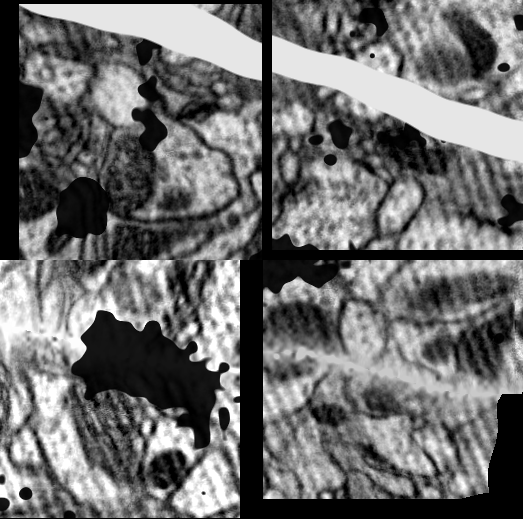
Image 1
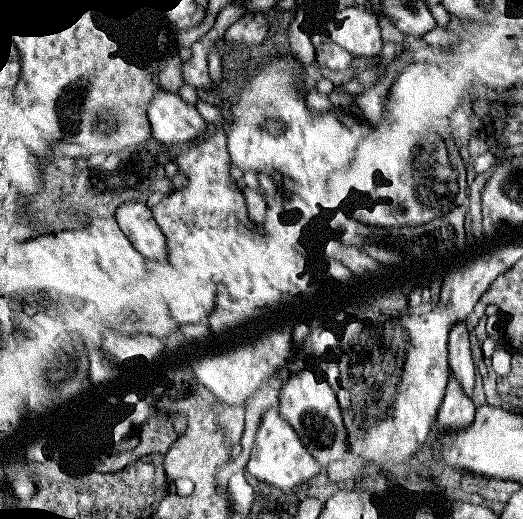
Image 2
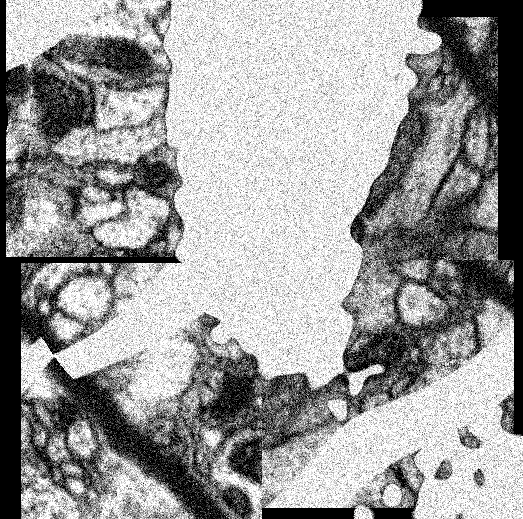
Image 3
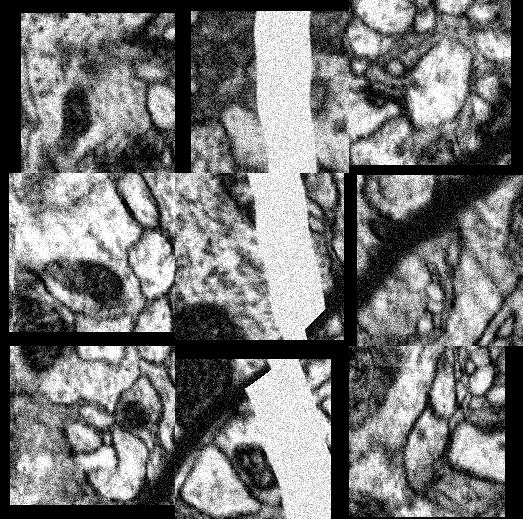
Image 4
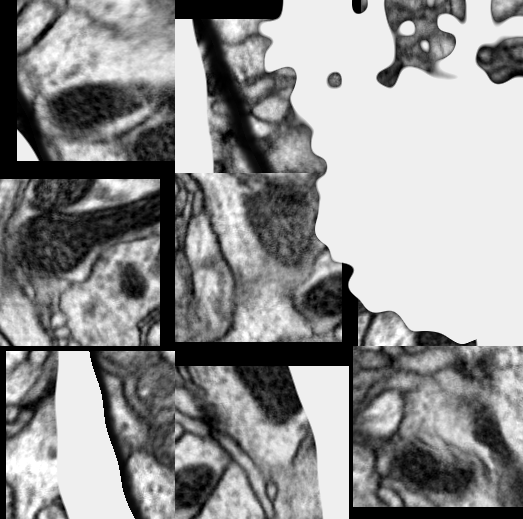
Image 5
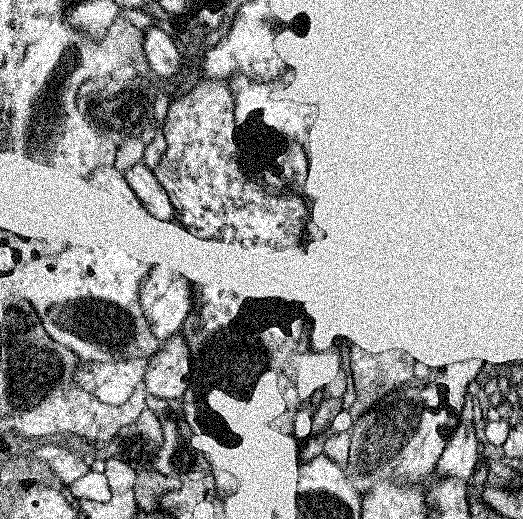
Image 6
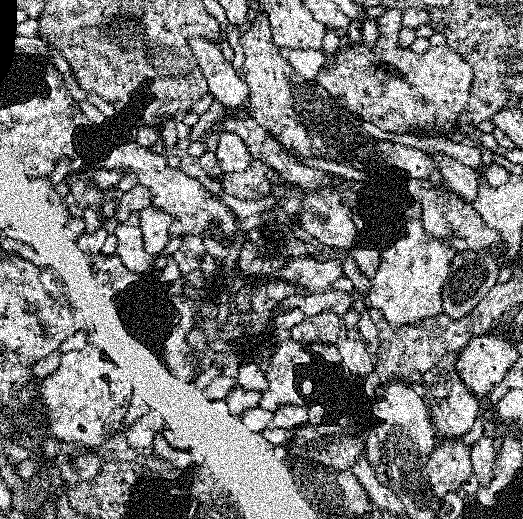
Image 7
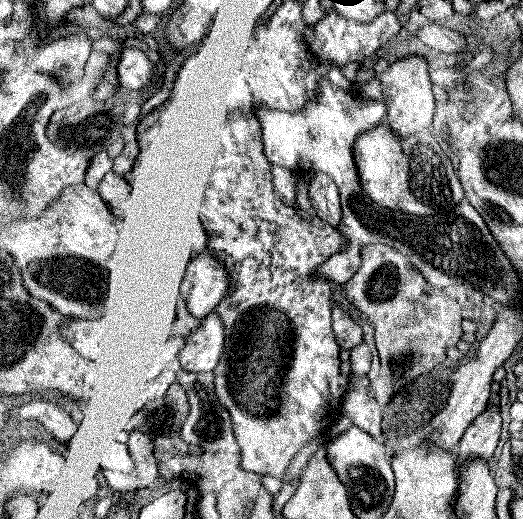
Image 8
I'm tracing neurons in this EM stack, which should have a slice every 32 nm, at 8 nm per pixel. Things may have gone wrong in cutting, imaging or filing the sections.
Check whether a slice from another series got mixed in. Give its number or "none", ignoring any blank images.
7

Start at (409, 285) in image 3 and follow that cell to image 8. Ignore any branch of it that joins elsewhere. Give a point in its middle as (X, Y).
(135, 69)

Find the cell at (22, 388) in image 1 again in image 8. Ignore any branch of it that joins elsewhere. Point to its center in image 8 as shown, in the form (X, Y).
(482, 438)

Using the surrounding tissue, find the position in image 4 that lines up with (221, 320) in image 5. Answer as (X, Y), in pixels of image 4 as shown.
(419, 477)

